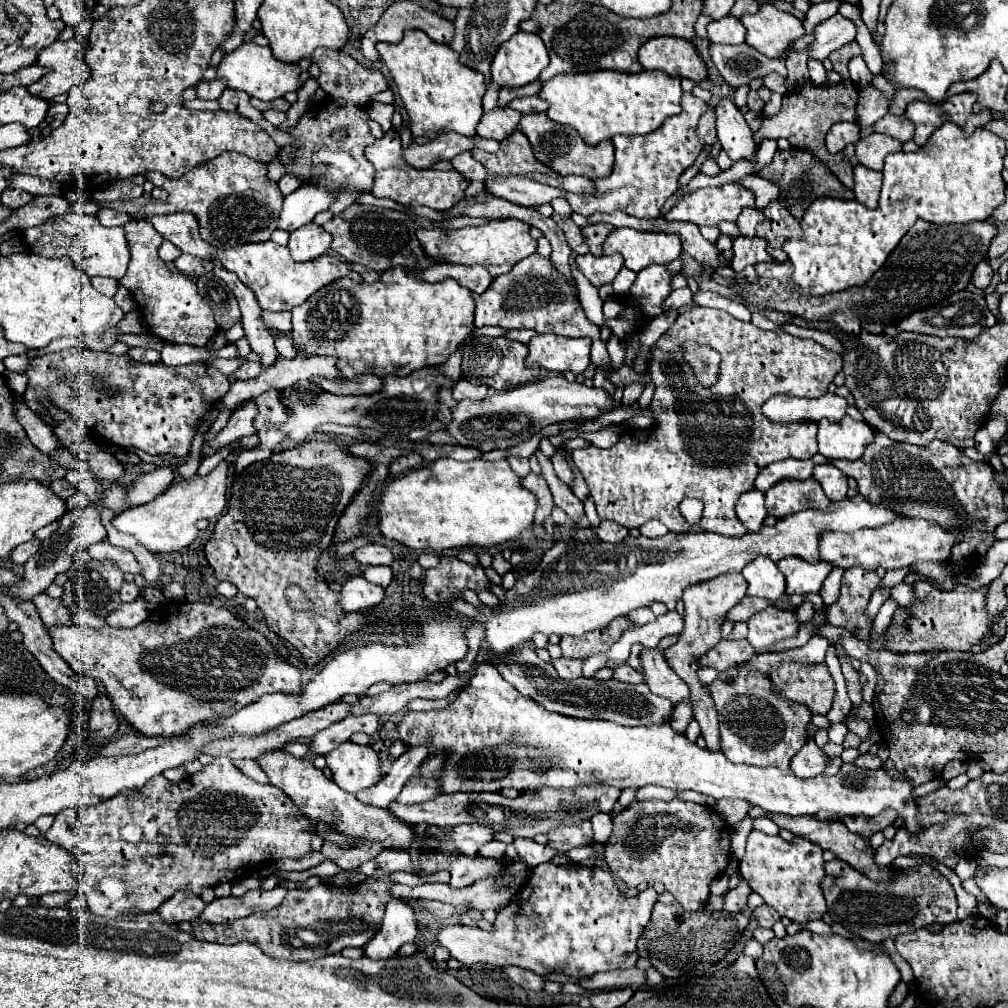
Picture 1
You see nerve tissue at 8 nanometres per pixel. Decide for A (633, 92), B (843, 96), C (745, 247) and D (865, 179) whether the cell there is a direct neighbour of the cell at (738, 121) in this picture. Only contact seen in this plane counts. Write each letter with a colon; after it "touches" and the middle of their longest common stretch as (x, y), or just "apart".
A: apart
B: touches (754, 138)
C: apart
D: apart

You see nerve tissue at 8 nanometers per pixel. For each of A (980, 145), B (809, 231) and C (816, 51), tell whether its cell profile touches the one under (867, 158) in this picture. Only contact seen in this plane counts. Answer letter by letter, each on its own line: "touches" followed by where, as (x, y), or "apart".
A: touches (887, 155)
B: apart
C: apart

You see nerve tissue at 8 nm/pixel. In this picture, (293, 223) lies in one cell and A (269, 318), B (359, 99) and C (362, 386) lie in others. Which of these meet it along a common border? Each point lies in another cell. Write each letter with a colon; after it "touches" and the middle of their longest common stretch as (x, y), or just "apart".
A: apart
B: touches (326, 188)
C: apart

